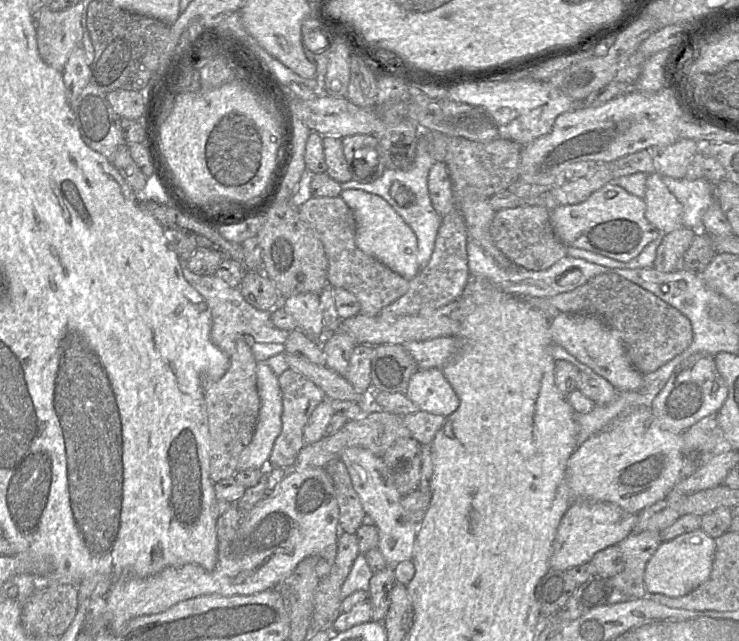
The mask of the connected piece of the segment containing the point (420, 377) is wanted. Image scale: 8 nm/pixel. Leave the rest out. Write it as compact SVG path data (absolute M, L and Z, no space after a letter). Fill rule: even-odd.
M418 369L411 377L404 393L419 410L448 417L460 401L441 369Z

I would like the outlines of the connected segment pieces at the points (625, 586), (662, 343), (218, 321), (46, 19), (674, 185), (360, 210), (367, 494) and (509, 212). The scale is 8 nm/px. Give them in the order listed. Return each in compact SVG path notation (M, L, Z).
M631 532L617 544L623 556L624 568L610 579L613 589L620 590L629 599L647 596L644 571L648 560L662 542L659 532Z
M598 274L572 291L550 297L518 297L532 308L541 311L550 321L560 313L590 314L599 316L607 325L619 333L625 345L629 360L642 374L657 370L676 355L683 352L693 340L691 322L685 315L652 293L645 291L634 283L614 274Z
M182 261L182 272L185 279L204 297L212 315L211 340L228 357L236 350L236 341L242 335L251 335L255 343L251 347L254 358L258 362L268 365L277 377L289 368L286 362L284 343L289 336L289 331L279 329L271 321L271 311L262 311L254 308L243 297L237 287L229 286L224 280L216 276L202 276L192 272L187 267L187 262Z
M81 2L61 11L53 11L45 4L35 14L39 55L46 64L60 72L71 52L81 45L81 14Z
M662 176L662 181L683 206L682 226L701 230L704 213L714 202L713 183L705 177L688 180Z
M344 190L340 197L354 214L356 221L355 243L367 255L401 275L407 281L420 272L418 241L415 233L403 218L383 198L361 190Z
M350 447L343 451L340 460L343 461L349 472L352 485L366 513L363 524L373 524L378 530L379 543L377 549L381 552L387 564L395 566L403 561L412 560L420 524L409 522L403 518L401 506L403 496L396 489L382 457L376 456L364 448Z
M522 205L495 213L490 235L497 248L514 265L529 270L546 270L567 255L567 247L556 235L550 210L543 206Z

